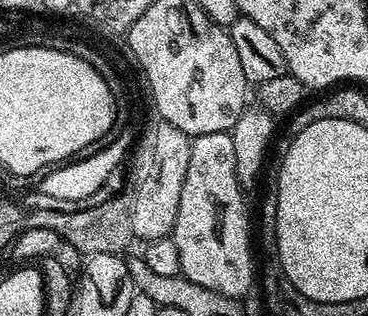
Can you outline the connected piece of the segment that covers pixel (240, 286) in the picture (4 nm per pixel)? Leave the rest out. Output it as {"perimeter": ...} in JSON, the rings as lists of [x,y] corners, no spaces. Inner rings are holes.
{"perimeter":[[[210,132],[197,138],[192,138],[190,148],[190,165],[186,167],[186,184],[182,184],[182,200],[178,200],[178,220],[174,220],[171,238],[174,248],[178,248],[178,264],[180,274],[186,280],[194,280],[194,284],[202,284],[202,288],[210,288],[210,292],[222,292],[222,296],[230,296],[237,300],[243,299],[243,294],[252,286],[252,234],[248,231],[248,206],[244,203],[245,187],[240,185],[236,161],[234,160],[234,140],[231,133]]]}

